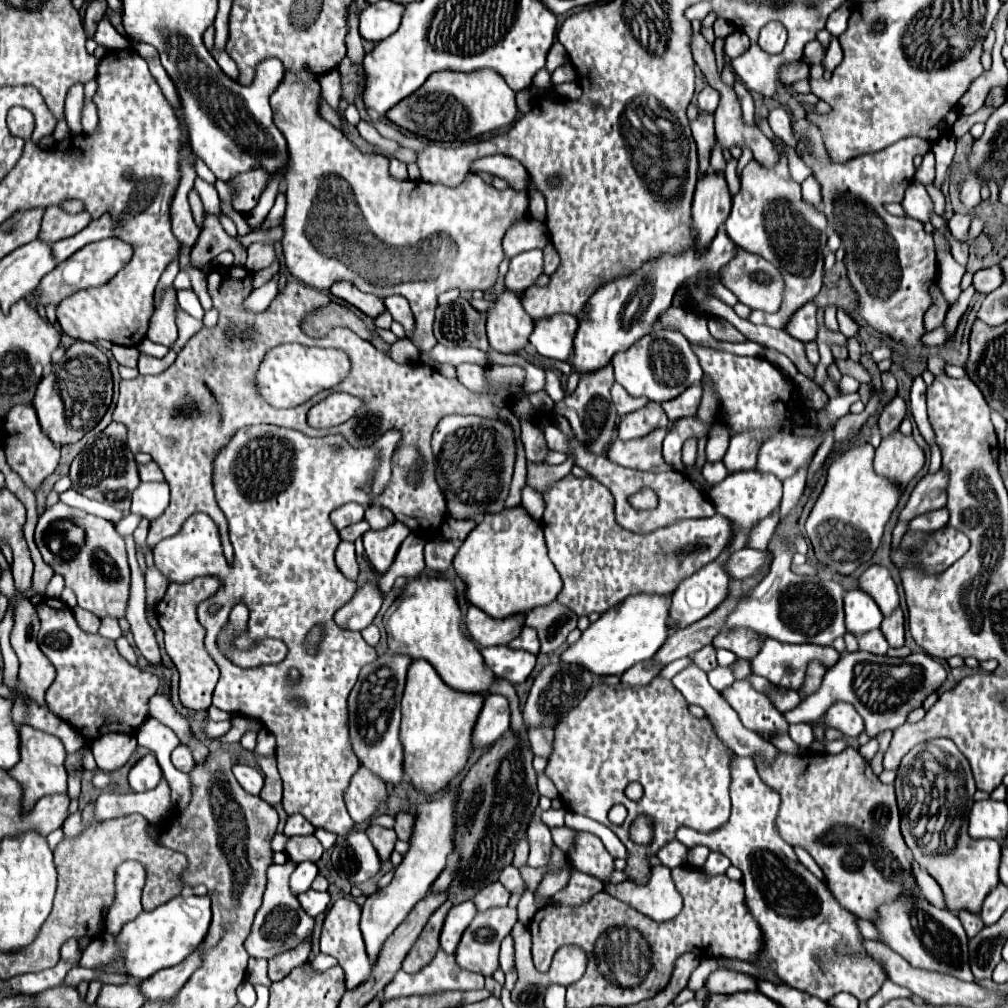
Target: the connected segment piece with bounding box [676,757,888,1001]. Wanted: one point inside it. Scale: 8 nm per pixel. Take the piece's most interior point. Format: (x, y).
(803, 926)

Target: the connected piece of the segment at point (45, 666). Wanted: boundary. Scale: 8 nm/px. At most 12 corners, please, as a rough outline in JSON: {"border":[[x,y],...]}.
{"border":[[28,599],[16,603],[12,649],[30,699],[46,705],[54,665],[38,649],[40,621]]}

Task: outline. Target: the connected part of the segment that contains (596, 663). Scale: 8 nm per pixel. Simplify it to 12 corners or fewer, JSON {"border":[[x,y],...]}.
{"border":[[638,593],[562,653],[596,675],[648,661],[670,635],[672,595]]}

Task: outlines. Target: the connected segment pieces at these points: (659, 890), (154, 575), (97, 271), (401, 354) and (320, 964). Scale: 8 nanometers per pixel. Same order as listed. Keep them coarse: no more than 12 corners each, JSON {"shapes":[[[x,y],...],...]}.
{"shapes":[[[670,869],[646,885],[628,879],[606,891],[654,921],[682,911]],[[146,569],[146,605],[158,603],[168,579],[156,569]],[[118,237],[90,243],[46,275],[36,307],[110,281],[134,255]],[[408,339],[390,345],[396,363],[416,363],[418,349]],[[320,953],[310,961],[316,971],[338,965],[334,957]]]}

